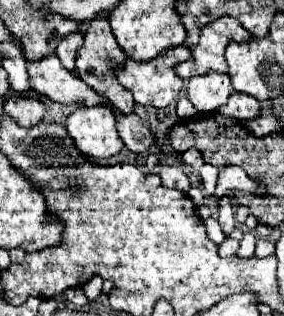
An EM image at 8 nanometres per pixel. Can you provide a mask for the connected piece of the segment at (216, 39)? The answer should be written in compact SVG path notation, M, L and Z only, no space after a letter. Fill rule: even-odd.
M219 17L215 19L211 25L205 25L201 31L201 41L197 43L195 49L191 49L193 53L193 73L185 73L185 63L179 63L175 67L175 73L179 73L179 77L189 79L195 75L205 75L209 71L219 71L219 73L227 73L227 61L225 61L225 47L231 41L249 41L253 39L251 33L247 33L239 21L235 21L233 17Z

